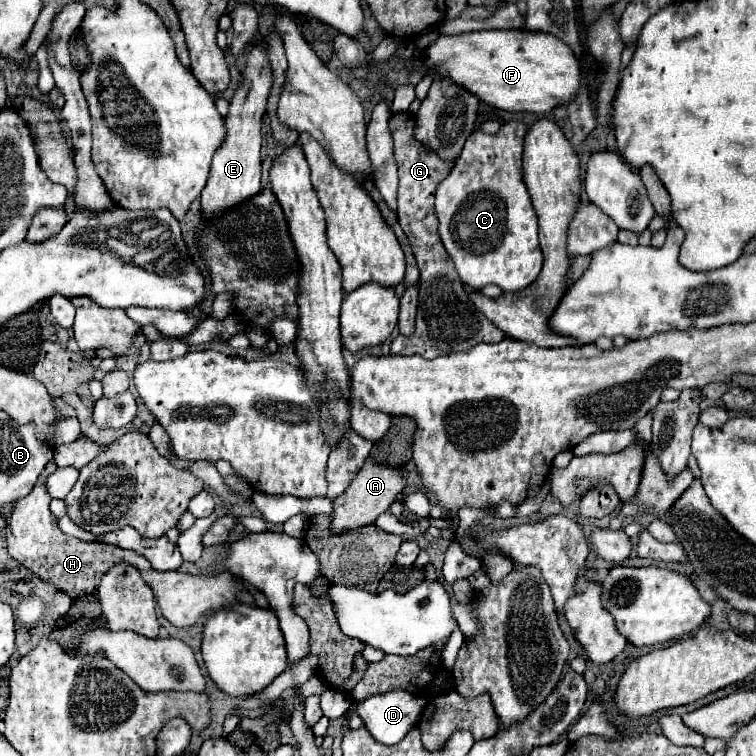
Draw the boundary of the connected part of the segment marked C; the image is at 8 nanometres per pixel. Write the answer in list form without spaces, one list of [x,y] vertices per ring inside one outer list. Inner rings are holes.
[[[507,122],[493,136],[475,130],[467,138],[461,156],[455,160],[451,174],[437,186],[435,206],[443,246],[455,262],[461,282],[475,290],[481,290],[487,284],[497,284],[505,292],[519,292],[537,280],[543,266],[543,254],[537,238],[537,216],[521,176],[525,130],[525,124],[521,122]]]

